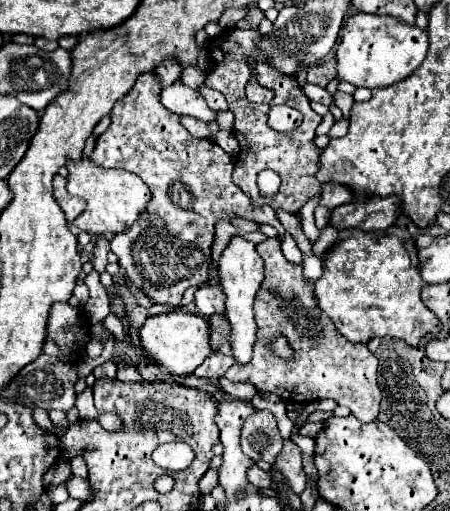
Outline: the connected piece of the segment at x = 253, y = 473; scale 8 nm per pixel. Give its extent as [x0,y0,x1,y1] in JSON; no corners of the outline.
[247,464,269,488]

